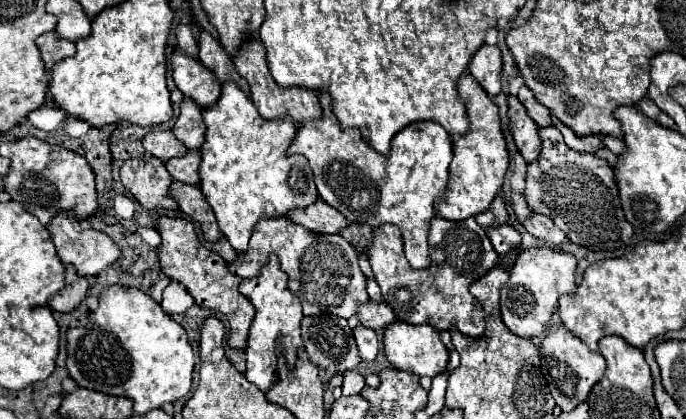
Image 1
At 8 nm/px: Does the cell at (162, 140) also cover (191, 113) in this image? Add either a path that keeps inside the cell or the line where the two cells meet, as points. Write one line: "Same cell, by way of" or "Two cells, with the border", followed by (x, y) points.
Two cells, with the border (172, 130), (174, 132), (174, 135), (176, 136), (176, 139), (184, 143), (184, 145), (189, 150)

